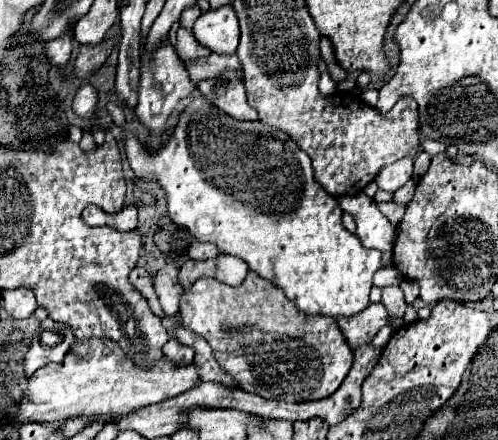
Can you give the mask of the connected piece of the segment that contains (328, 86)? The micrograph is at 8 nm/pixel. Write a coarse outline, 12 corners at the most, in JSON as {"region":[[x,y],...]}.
{"region":[[323,69],[319,77],[319,93],[331,95],[335,83]]}

